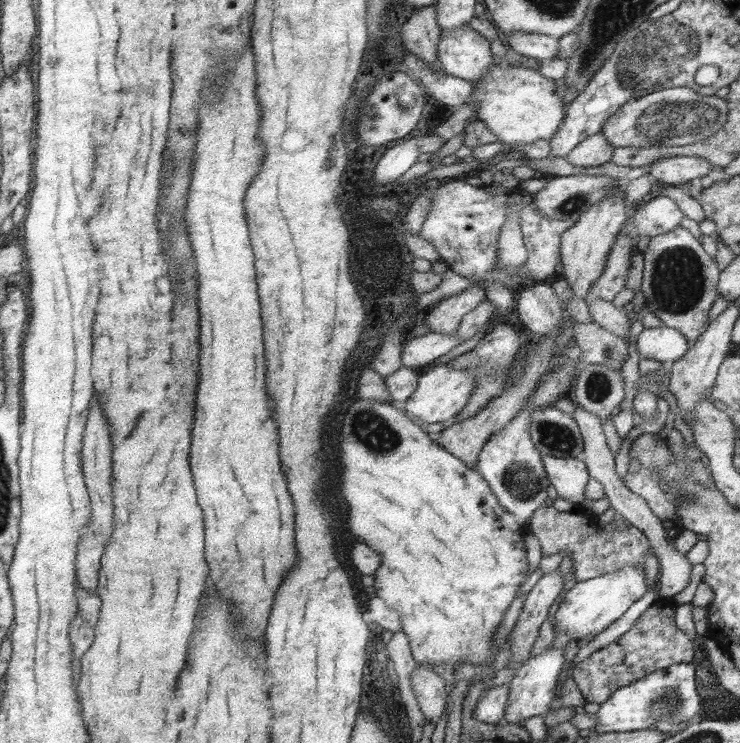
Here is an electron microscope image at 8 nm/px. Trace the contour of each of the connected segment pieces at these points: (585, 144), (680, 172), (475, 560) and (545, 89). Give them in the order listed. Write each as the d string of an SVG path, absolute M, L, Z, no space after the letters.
M601 133L586 138L567 154L565 159L574 166L600 166L613 158L615 147Z
M676 155L655 160L650 165L649 173L655 182L678 185L691 181L693 178L715 176L716 168L705 158Z
M372 399L356 400L344 410L344 418L340 422L338 432L338 496L342 502L346 502L346 528L350 534L354 534L358 540L362 540L366 546L372 548L380 555L380 566L374 573L374 588L376 597L384 600L390 608L397 610L401 616L402 628L409 640L413 657L422 665L439 665L444 662L453 666L461 662L482 665L486 662L496 628L502 621L507 608L512 604L516 592L520 592L526 578L528 562L526 562L526 550L522 540L522 528L518 526L518 518L510 514L501 505L493 493L489 483L476 467L467 466L457 456L450 454L444 447L430 435L425 426L416 422L402 408L395 403Z
M506 61L492 66L481 81L473 83L470 101L475 104L475 116L507 147L527 145L542 139L552 141L565 124L566 106L560 97L556 81L542 76L538 69L515 66Z

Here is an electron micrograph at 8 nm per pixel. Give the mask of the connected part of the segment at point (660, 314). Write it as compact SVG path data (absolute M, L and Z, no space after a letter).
M681 226L650 237L643 252L641 290L646 298L647 310L666 327L678 330L690 344L700 338L700 332L704 332L708 310L719 293L718 276L721 274L714 258L710 258L700 242Z

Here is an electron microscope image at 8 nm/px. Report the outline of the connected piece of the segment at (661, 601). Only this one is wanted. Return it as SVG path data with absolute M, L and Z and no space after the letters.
M672 597L658 598L634 622L634 625L615 642L593 652L572 670L572 680L587 702L602 704L618 689L644 678L655 670L670 665L691 663L694 660L694 643L676 621L677 604Z

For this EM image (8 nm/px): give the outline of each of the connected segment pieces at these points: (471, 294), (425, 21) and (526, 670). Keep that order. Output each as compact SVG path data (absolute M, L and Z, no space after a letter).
M484 286L467 288L460 294L441 300L437 306L429 308L424 323L430 333L453 334L461 328L466 314L477 309L478 304L486 299Z
M435 5L416 7L402 24L400 38L406 49L435 69L443 69L437 48L441 39L441 26L437 23Z
M548 649L539 655L530 657L516 670L516 674L507 684L509 686L508 700L504 711L504 718L508 724L521 724L523 720L533 716L544 716L550 710L554 696L558 694L558 678L564 668L564 652L562 649Z

